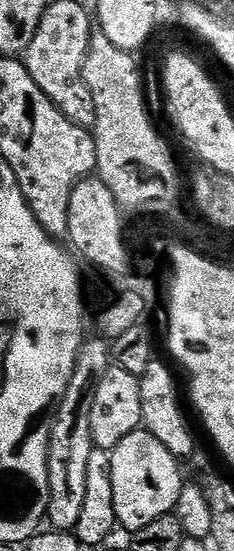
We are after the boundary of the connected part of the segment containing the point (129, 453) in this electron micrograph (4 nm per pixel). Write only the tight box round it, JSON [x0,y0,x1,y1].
[111,430,185,534]

